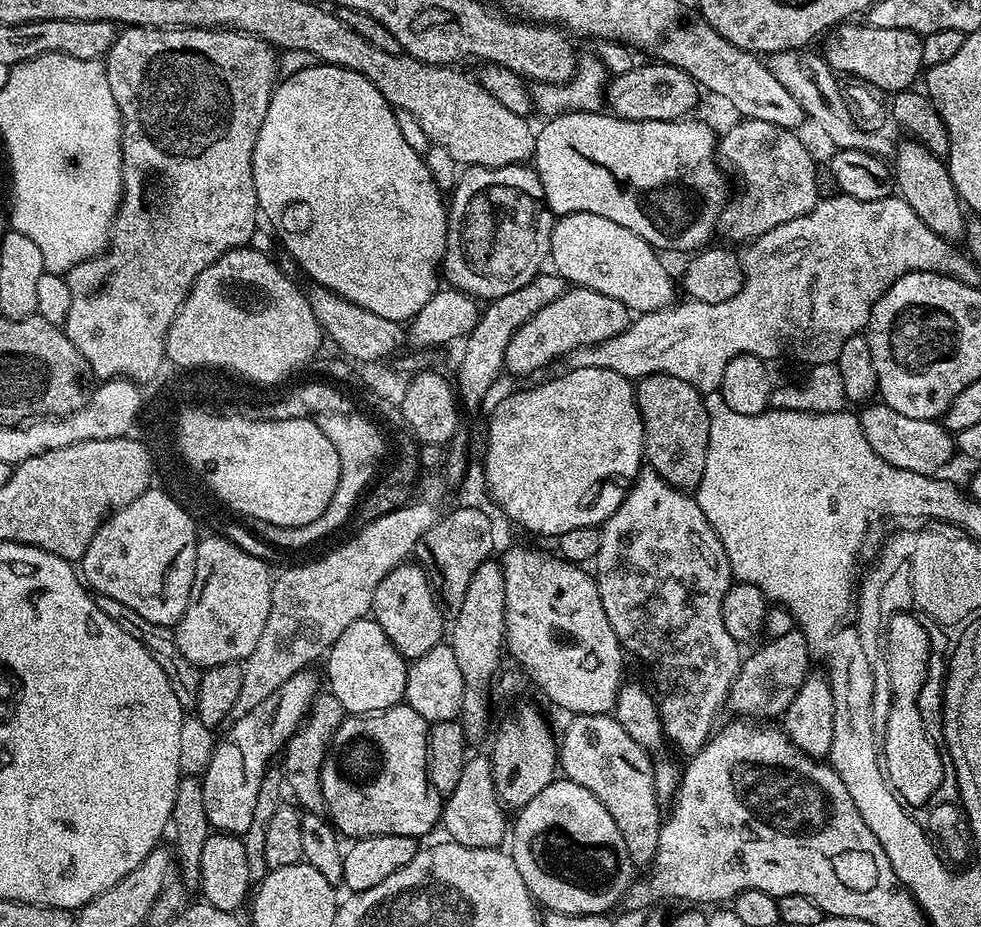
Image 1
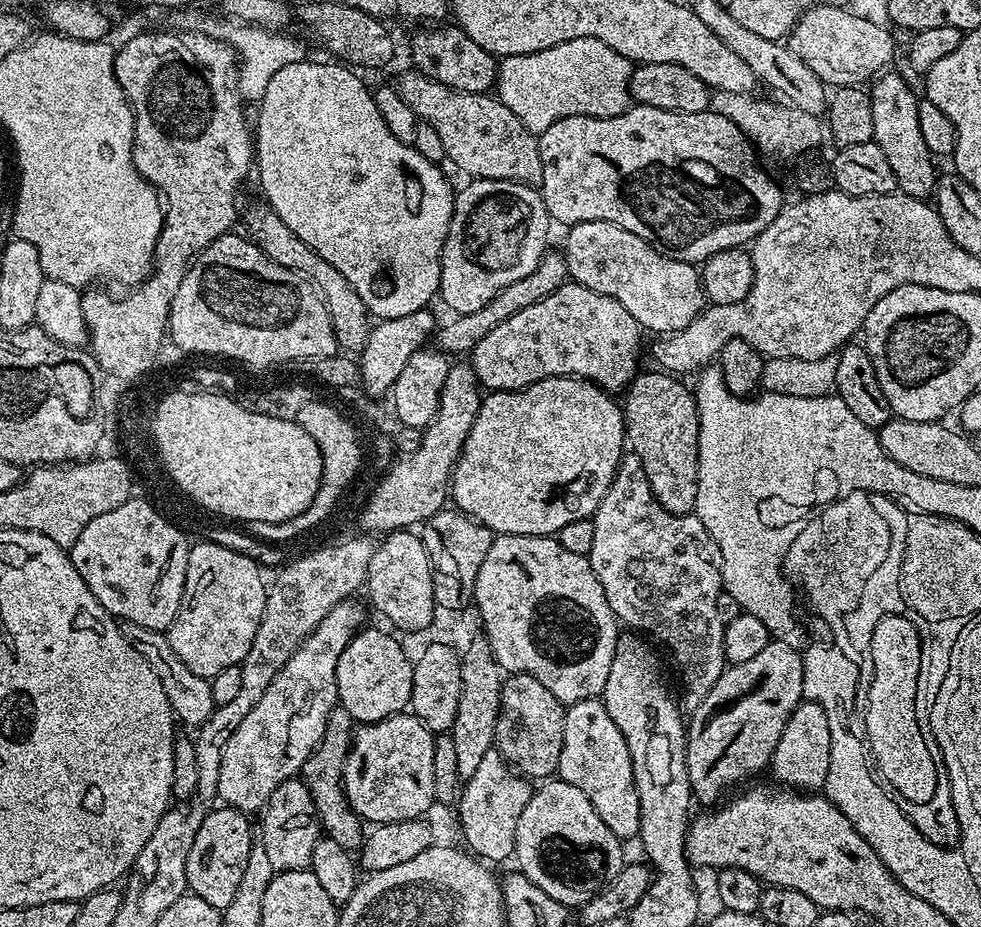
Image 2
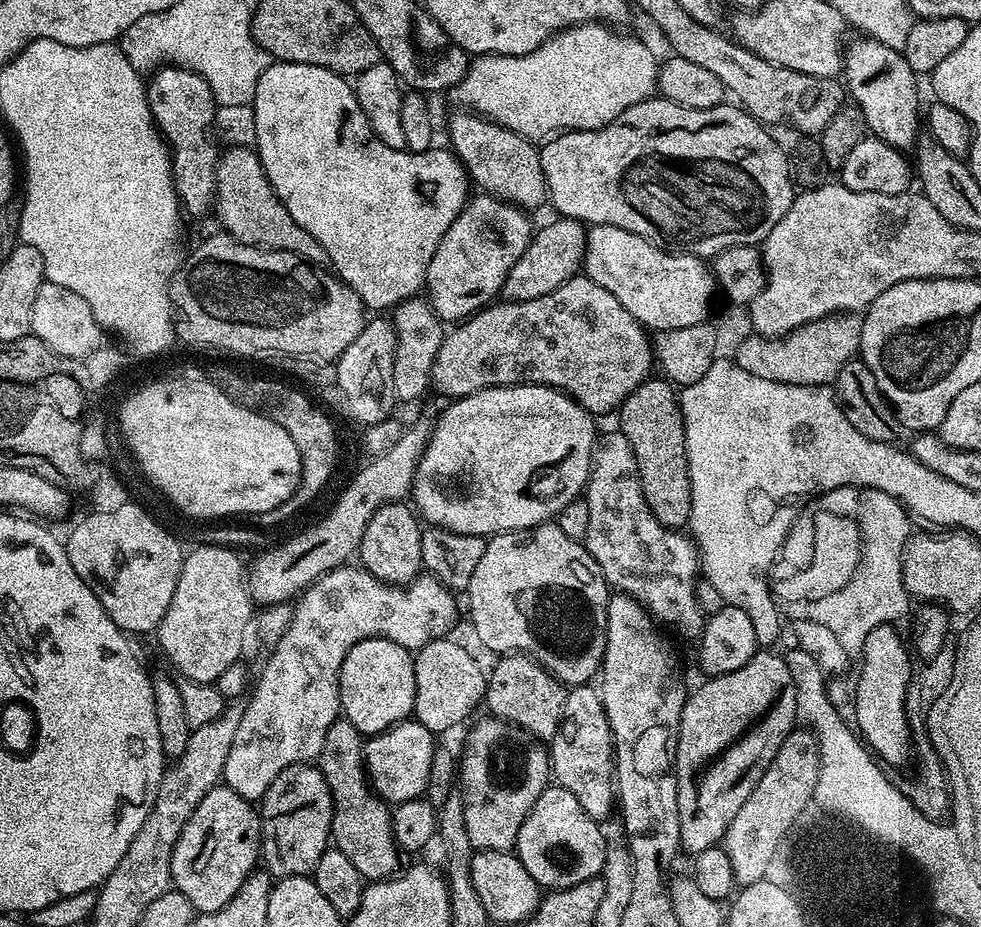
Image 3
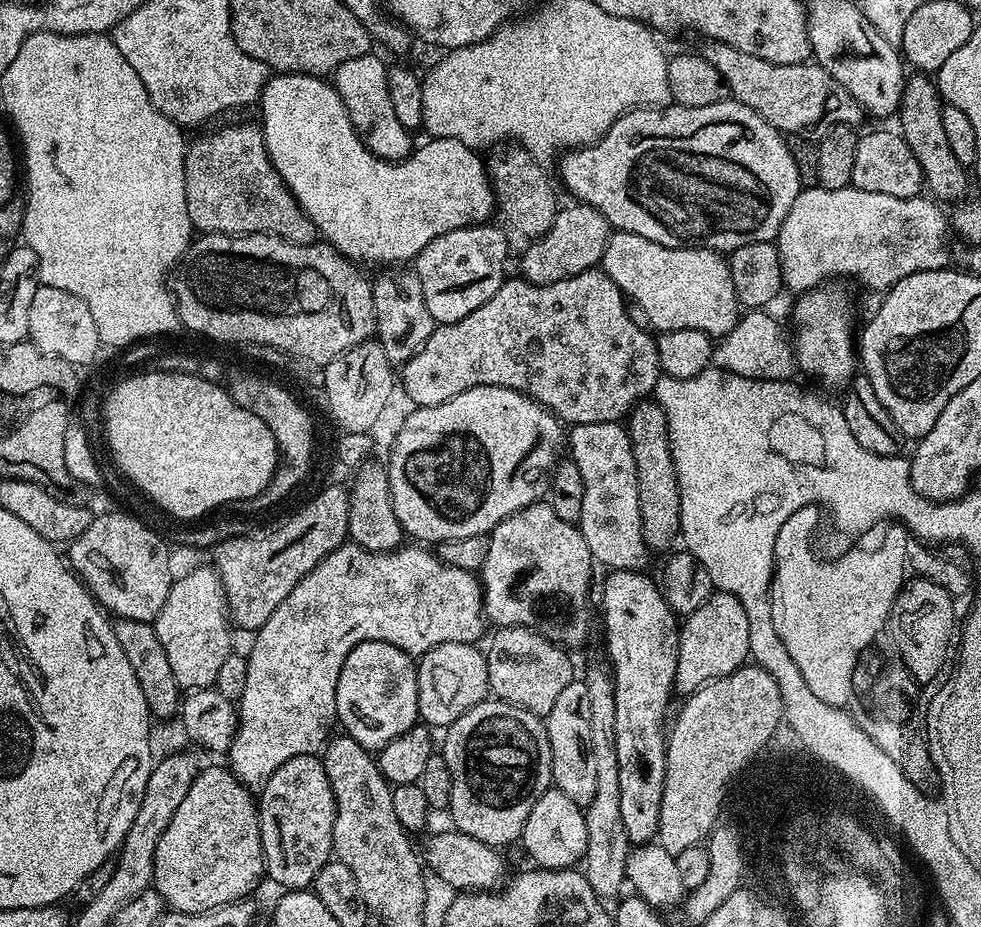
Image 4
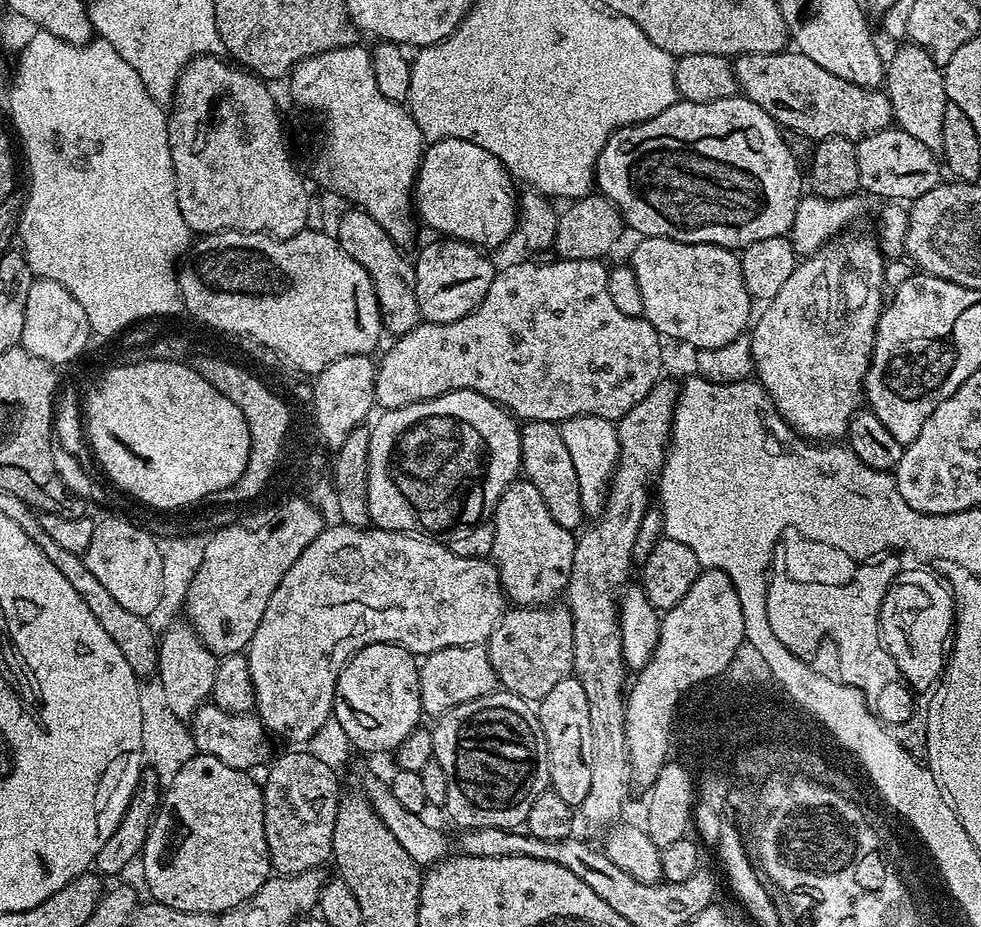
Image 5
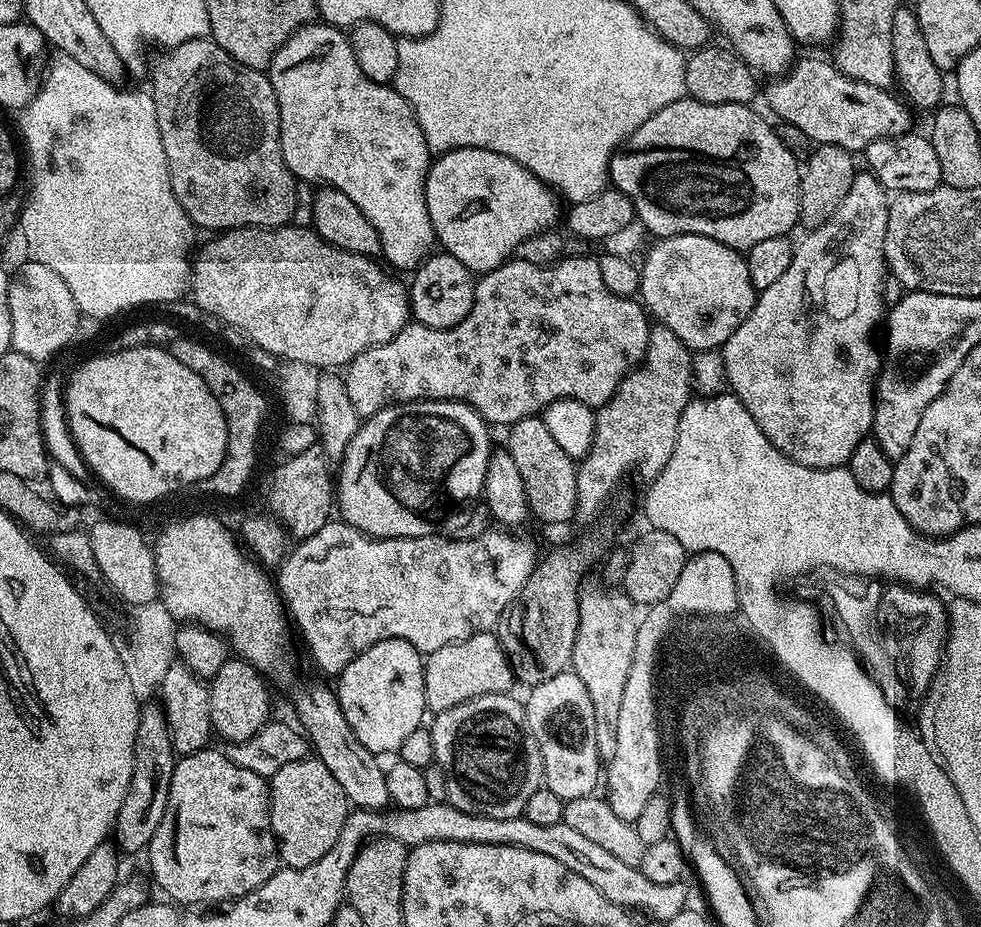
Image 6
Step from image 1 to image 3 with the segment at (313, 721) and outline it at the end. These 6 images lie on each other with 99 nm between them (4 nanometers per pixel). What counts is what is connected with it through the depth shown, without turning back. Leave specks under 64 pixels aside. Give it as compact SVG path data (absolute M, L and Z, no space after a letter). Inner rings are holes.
M337 718L326 730L318 767L326 778L326 786L330 786L332 791L331 843L342 850L350 862L354 862L358 874L362 874L365 881L375 882L397 875L402 853L396 847L392 833L389 805L373 792L368 782L368 773L364 770L365 743L365 737L354 726L354 722Z

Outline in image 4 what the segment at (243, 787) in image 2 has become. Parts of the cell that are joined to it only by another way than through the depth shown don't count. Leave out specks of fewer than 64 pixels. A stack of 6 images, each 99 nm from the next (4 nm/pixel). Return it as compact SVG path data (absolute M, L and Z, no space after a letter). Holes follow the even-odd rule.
M351 542L341 544L329 556L322 558L322 562L318 562L318 566L314 566L314 570L310 570L310 574L303 576L298 582L298 586L294 586L294 590L290 590L290 594L286 594L286 598L282 598L282 606L278 606L278 610L274 610L274 614L270 614L270 618L261 628L255 629L256 641L253 642L252 649L247 649L246 652L248 658L246 690L242 690L238 701L240 726L236 729L232 745L226 753L230 771L239 780L244 781L249 786L259 785L267 780L270 774L274 774L274 770L278 770L278 766L282 766L282 762L290 762L290 758L311 756L321 751L322 745L329 739L330 733L333 731L333 729L331 730L332 724L334 728L334 721L336 720L336 698L334 694L338 690L338 674L342 674L342 662L346 662L346 654L350 654L350 650L354 650L354 646L358 646L362 641L390 642L413 658L419 658L434 646L442 646L446 642L476 644L479 641L479 636L484 632L486 617L484 615L484 590L477 573L467 572L458 566L450 566L446 562L442 562L439 555L427 547L408 547L401 546L392 552L367 552L362 546Z

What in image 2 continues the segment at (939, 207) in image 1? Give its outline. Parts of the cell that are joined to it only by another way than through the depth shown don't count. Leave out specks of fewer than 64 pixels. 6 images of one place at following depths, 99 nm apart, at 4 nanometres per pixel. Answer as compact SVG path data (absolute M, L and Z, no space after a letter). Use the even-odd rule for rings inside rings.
M885 71L870 88L874 106L872 139L880 147L882 154L886 154L890 170L894 170L899 191L906 196L928 198L936 191L938 171L936 172L937 161L930 146L926 146L926 138L922 138L922 126L918 126L920 100L912 93L911 86L898 73L892 71Z

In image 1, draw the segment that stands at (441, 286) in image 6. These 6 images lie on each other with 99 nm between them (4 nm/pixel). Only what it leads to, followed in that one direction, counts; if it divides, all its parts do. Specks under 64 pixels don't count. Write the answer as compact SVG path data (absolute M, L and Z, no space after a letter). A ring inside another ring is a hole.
M511 164L501 168L487 168L486 166L474 166L473 168L465 167L459 173L456 187L451 189L450 203L447 205L448 210L448 237L446 238L446 250L444 251L444 262L442 265L442 276L444 276L449 285L465 292L467 296L476 297L480 302L491 302L502 298L502 294L510 294L510 290L518 290L518 286L526 286L530 278L534 278L549 263L552 247L550 238L552 237L552 226L554 217L552 211L548 209L548 203L544 200L544 191L542 182L537 174L535 167L525 166L524 164Z

